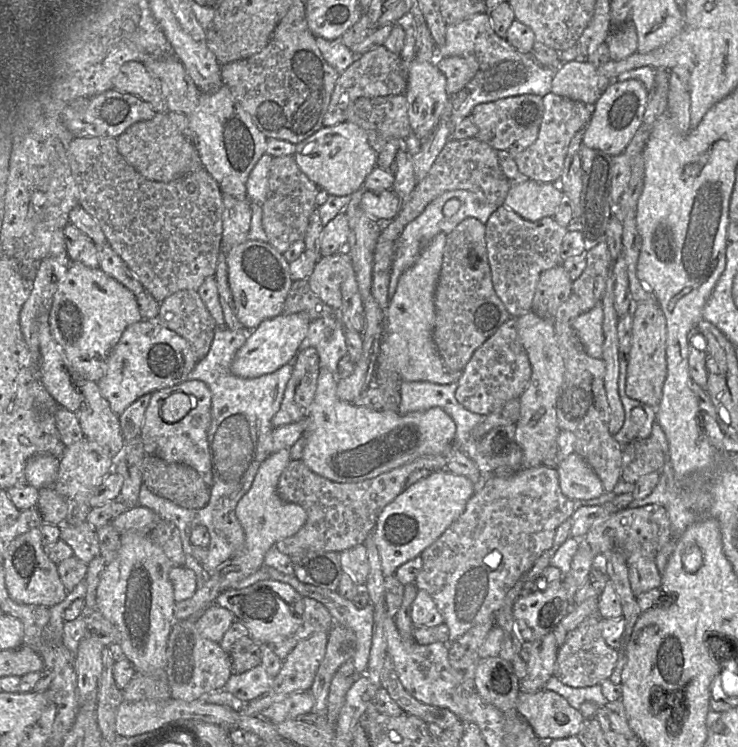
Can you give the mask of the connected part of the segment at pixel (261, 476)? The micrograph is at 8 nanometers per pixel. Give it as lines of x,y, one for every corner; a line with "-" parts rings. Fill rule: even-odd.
289,449
278,450
267,457
260,465
249,491
240,499
236,507
236,517
244,529
245,543
234,556
223,561
210,574
203,587
198,588
190,598
176,602
175,620
185,620
197,611
215,603
216,598
225,590
232,589
236,583
256,573
264,565
267,551
282,539
298,532
307,520
307,513
298,504
284,501
278,494
281,474
291,461

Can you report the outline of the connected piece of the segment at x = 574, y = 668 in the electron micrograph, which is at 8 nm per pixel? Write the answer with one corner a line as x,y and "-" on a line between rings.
596,613
583,620
567,637
558,649
553,676
563,684
582,688
600,684
610,679
619,657
619,650
613,649
605,642
601,629
601,617

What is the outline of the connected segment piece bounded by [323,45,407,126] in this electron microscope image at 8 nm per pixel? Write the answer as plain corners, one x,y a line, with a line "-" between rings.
378,46
356,57
356,60
339,74
323,118
323,126
333,126
345,121
348,108
360,97
378,97
404,94
407,87
407,69
400,55

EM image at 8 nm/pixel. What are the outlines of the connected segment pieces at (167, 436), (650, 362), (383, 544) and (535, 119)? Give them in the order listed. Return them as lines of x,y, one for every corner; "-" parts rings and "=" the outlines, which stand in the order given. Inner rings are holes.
186,380
175,386
154,391
145,410
140,438
146,454
157,456
167,462
186,464
195,469
204,482
212,485
213,473
211,453
208,443
208,429
211,423
211,392
207,384
200,380
-
174,392
183,392
192,400
190,411
179,421
166,423
160,416
164,400
=
655,298
635,304
631,314
633,317
632,345
627,355
625,392
629,398
657,408
662,398
662,389
667,376
666,318
=
447,469
431,471
425,478
406,486
383,509
372,531
381,557
384,577
394,575
398,567
420,556
433,544
460,517
474,493
472,480
=
524,94
478,104
474,107
470,116
478,129
477,139
497,151
507,151
515,141
527,134
526,132
531,129
539,129
543,113
542,97
534,94

